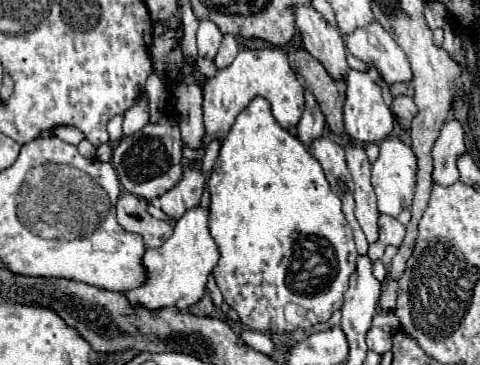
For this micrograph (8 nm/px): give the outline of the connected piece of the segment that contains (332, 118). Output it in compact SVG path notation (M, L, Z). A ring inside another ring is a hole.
M298 49L294 67L298 75L304 79L306 87L314 93L324 117L326 125L332 133L342 135L344 133L344 123L342 123L342 107L346 99L346 83L344 81L332 81L328 77L326 69L316 61L306 49Z

